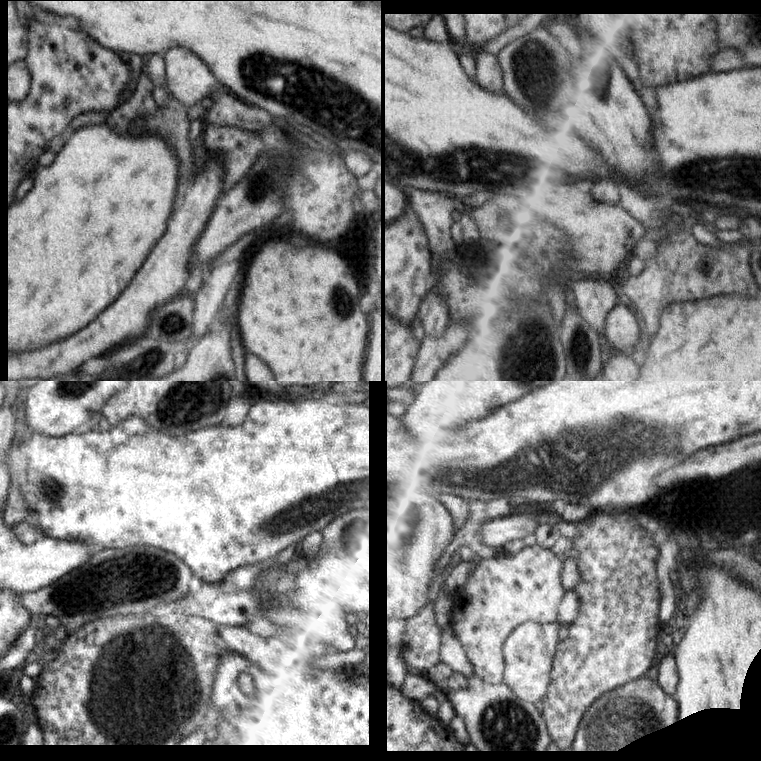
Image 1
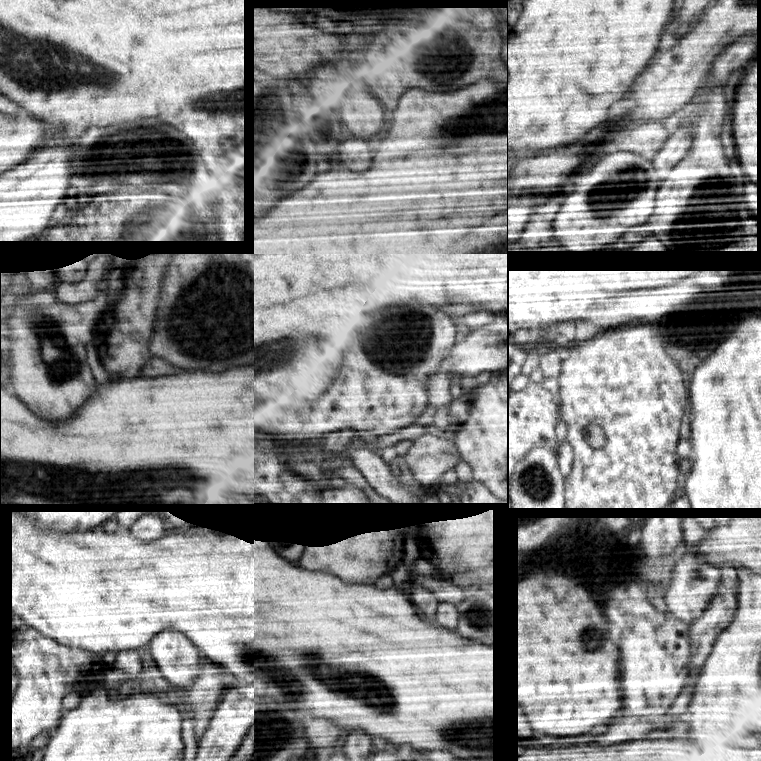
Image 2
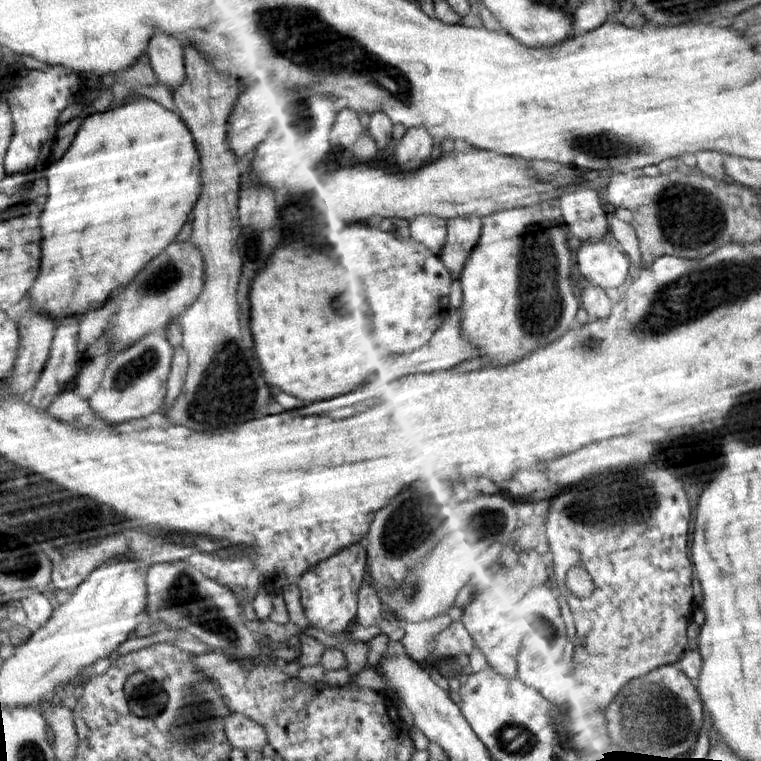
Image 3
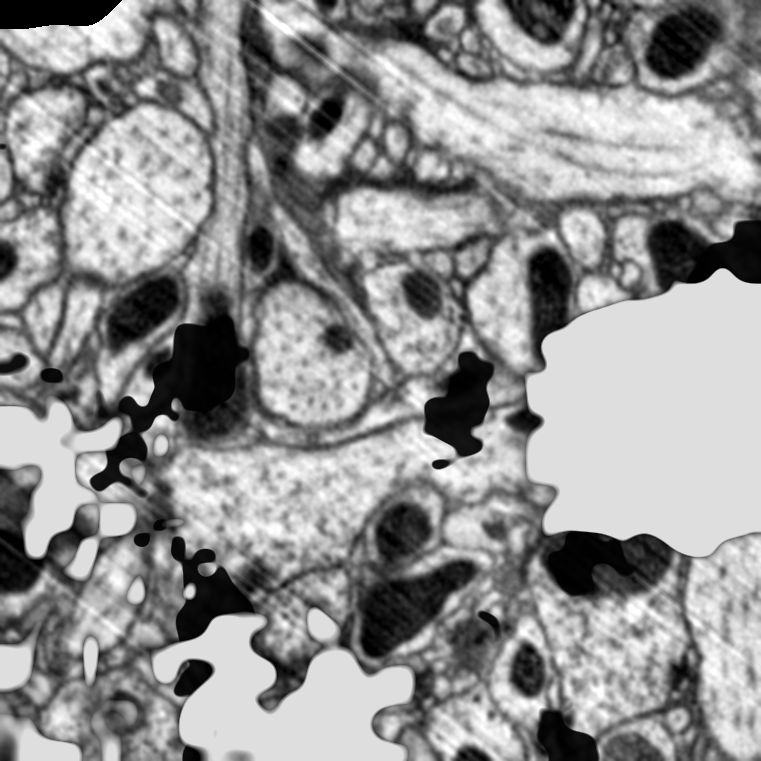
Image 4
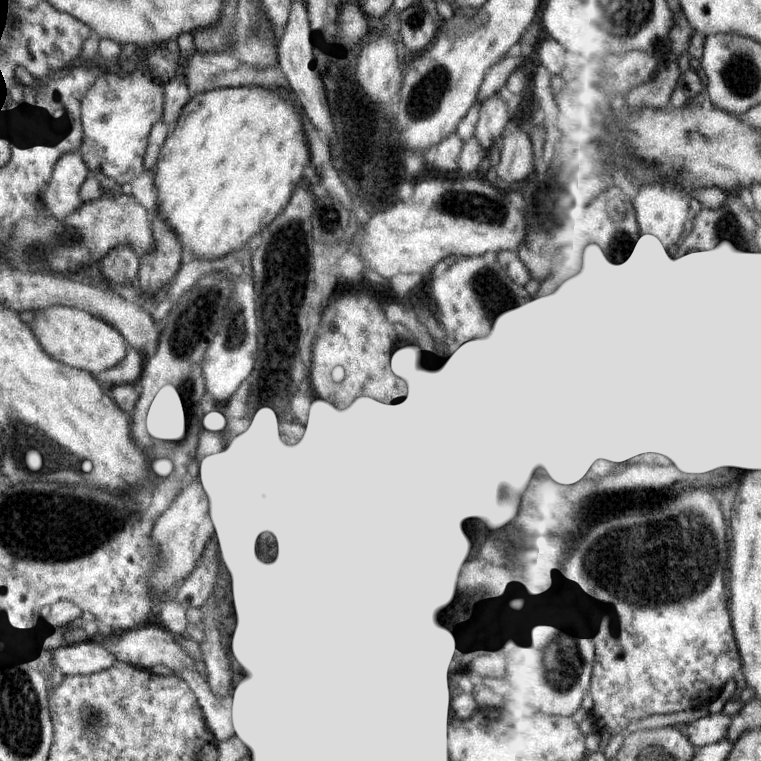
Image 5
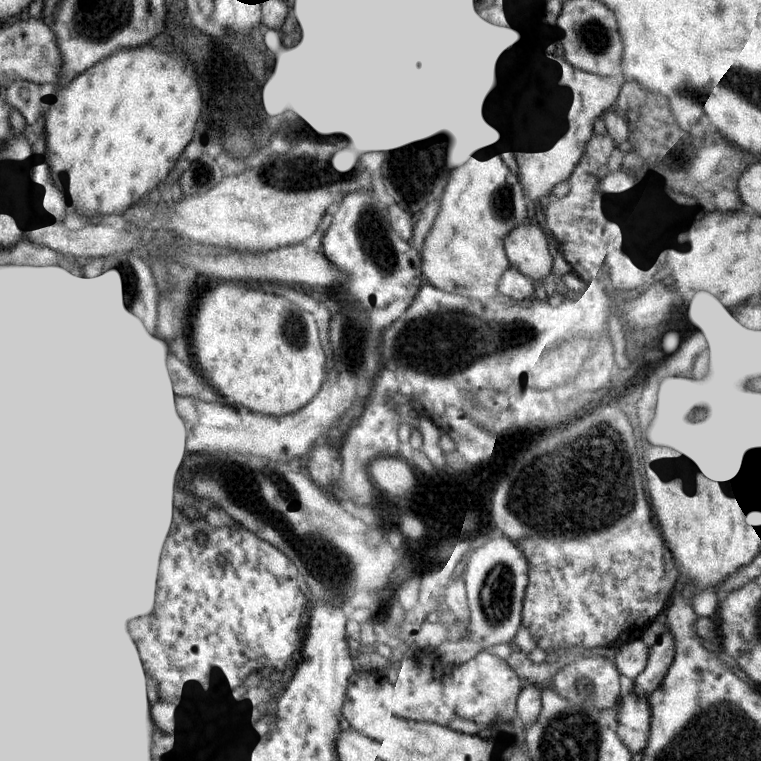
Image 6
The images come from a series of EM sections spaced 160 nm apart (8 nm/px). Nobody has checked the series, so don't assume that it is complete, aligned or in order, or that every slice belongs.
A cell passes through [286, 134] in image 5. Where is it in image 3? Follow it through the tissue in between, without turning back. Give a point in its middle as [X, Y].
[117, 199]

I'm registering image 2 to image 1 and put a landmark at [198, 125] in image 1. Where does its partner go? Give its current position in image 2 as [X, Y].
[186, 712]

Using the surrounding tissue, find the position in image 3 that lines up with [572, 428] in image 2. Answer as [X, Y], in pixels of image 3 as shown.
[574, 586]

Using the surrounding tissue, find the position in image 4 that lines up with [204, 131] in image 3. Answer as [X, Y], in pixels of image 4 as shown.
[208, 151]

